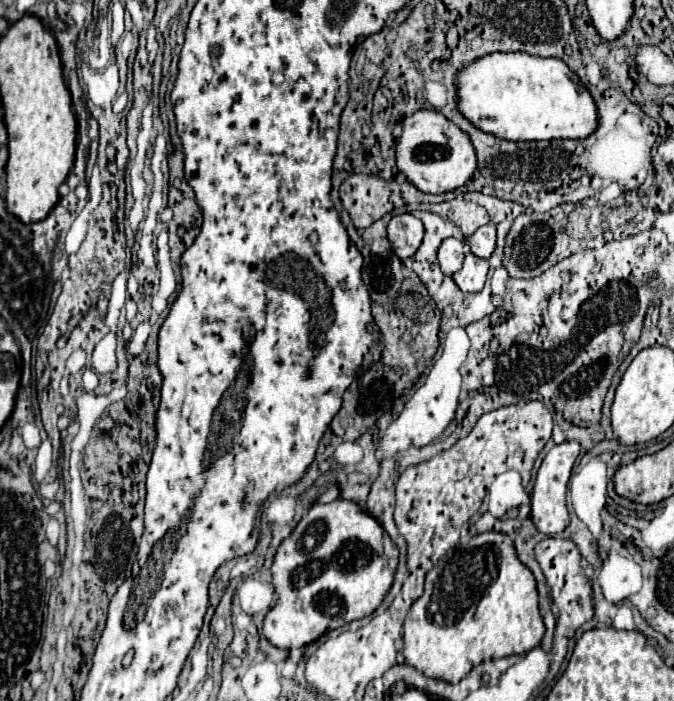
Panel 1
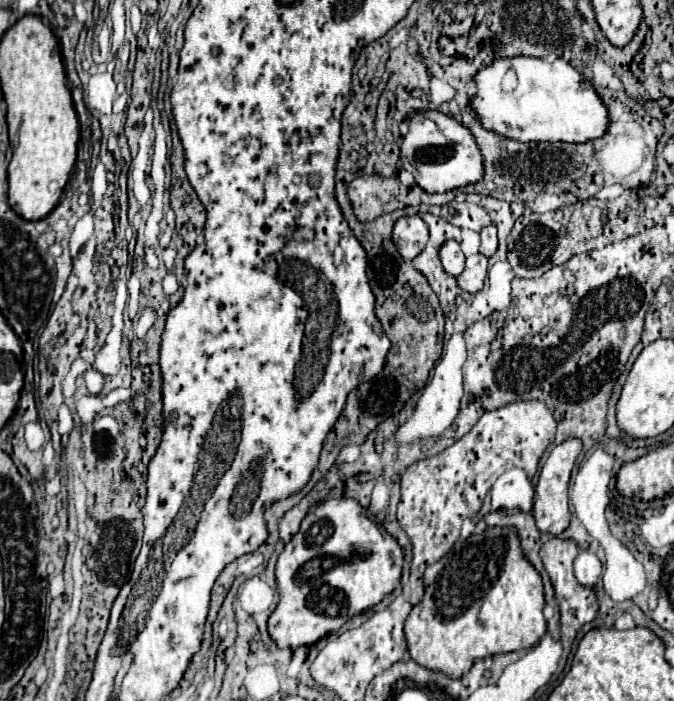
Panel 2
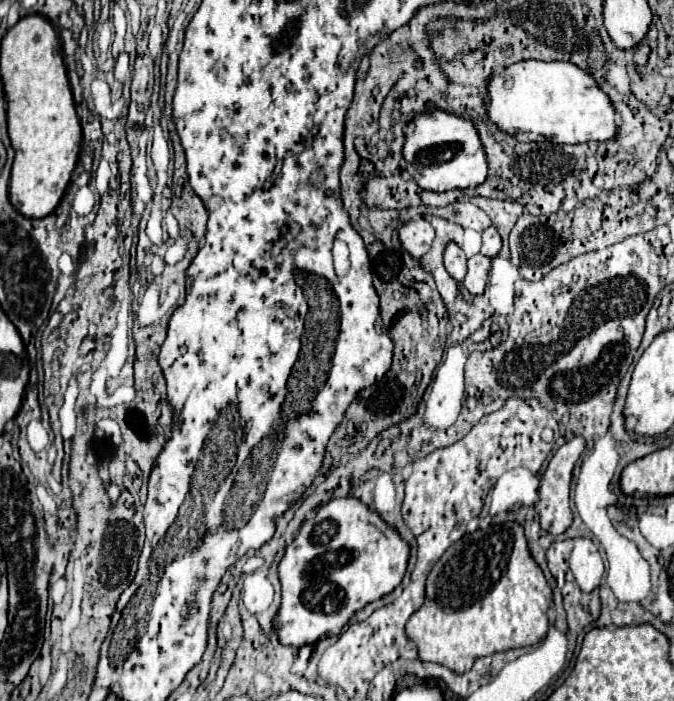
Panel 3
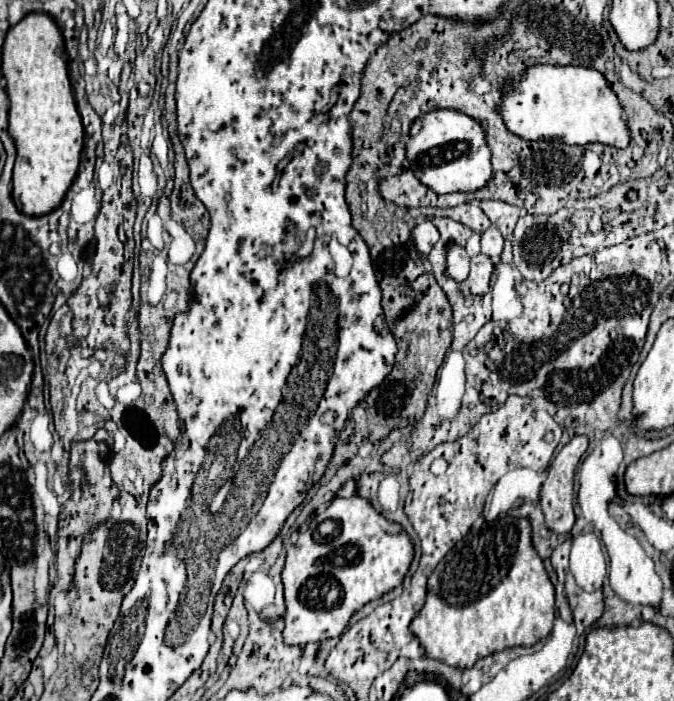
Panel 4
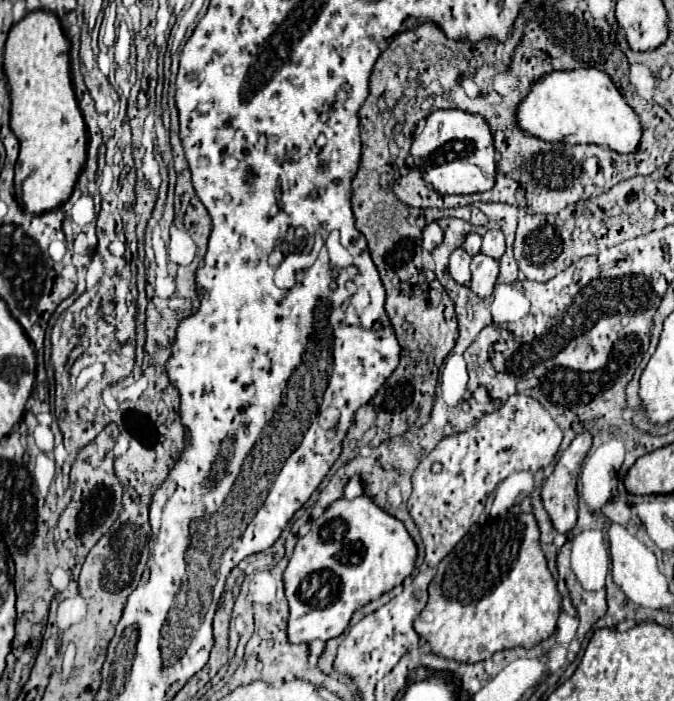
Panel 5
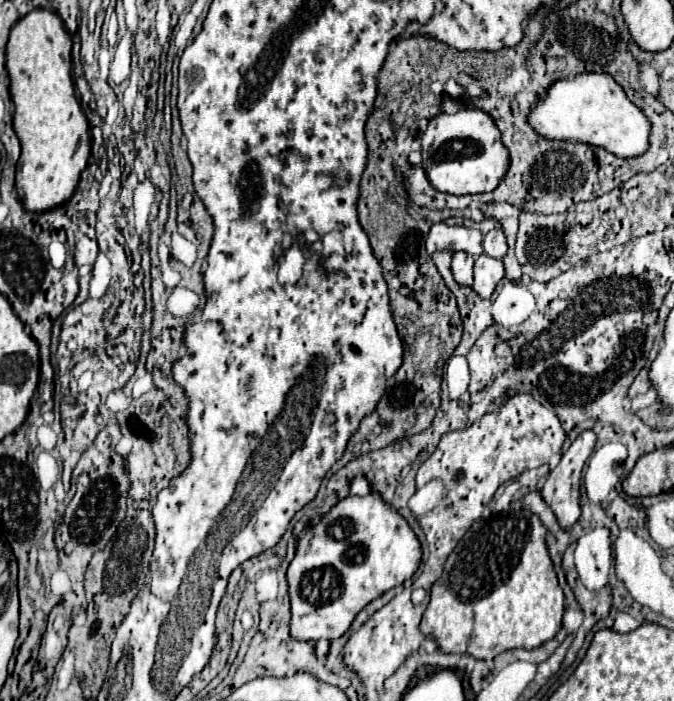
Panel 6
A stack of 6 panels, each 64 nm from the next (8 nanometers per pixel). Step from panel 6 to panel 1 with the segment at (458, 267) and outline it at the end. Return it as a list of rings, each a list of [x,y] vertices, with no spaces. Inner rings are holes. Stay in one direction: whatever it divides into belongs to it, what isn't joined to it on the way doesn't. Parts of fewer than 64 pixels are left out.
[[[446,238],[438,250],[438,262],[440,270],[444,274],[452,274],[460,270],[460,264],[464,262],[464,242],[456,238]]]

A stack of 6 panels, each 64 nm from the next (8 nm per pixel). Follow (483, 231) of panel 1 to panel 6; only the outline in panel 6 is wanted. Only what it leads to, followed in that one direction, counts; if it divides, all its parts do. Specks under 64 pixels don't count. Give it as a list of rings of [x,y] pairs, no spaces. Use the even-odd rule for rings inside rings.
[[[500,228],[490,230],[490,232],[484,236],[482,246],[484,246],[484,254],[488,254],[488,256],[492,256],[492,258],[504,258],[506,248],[508,248],[508,246],[506,246],[506,236],[504,236],[504,232],[502,232]]]

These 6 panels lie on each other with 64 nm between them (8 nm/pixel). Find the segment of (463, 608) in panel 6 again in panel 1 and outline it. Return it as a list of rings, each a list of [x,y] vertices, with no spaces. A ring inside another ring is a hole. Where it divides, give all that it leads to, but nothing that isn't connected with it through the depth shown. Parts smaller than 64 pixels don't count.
[[[500,532],[472,536],[462,548],[452,550],[428,574],[424,594],[412,604],[404,622],[404,662],[428,678],[450,684],[460,682],[474,666],[492,658],[526,654],[540,644],[544,622],[538,610],[536,580],[512,552],[512,540]]]

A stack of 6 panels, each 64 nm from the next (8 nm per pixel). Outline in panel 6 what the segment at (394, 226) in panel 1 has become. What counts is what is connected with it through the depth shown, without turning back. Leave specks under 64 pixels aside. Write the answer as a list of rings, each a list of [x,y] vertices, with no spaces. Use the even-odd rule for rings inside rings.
[[[444,222],[432,224],[428,236],[426,236],[426,250],[428,254],[436,250],[452,248],[452,252],[468,252],[472,256],[482,254],[482,232],[474,228],[464,226],[448,226]]]

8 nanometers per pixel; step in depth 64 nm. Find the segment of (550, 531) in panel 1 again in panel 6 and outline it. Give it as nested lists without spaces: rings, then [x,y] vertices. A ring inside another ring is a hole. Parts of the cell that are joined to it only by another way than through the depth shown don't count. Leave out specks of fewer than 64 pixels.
[[[584,430],[574,442],[572,446],[562,454],[558,466],[548,474],[540,494],[544,498],[544,502],[550,506],[550,510],[556,514],[556,520],[560,524],[560,528],[570,530],[570,526],[576,524],[576,520],[580,518],[580,474],[584,468],[584,462],[588,460],[588,456],[592,454],[596,446],[596,434],[592,430]]]

